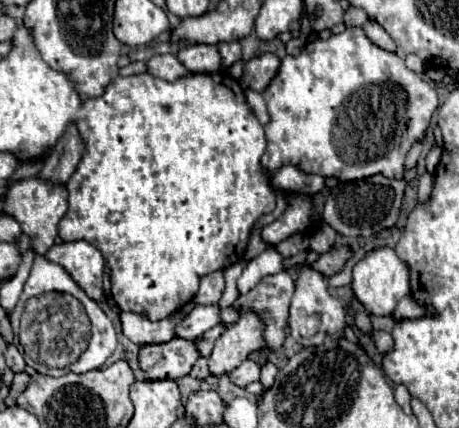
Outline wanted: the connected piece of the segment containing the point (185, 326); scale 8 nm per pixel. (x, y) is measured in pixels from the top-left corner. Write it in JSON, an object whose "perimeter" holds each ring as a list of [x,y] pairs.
{"perimeter":[[[195,305],[195,309],[185,319],[179,321],[179,325],[175,327],[175,333],[177,337],[195,341],[205,331],[215,327],[219,321],[221,321],[219,305]]]}

